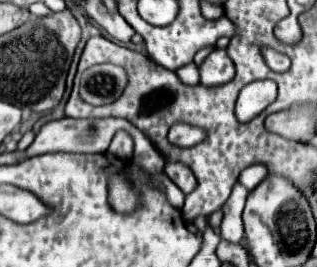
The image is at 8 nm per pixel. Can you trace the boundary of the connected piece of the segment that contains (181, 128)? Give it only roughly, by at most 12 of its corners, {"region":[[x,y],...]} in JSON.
{"region":[[175,122],[169,142],[195,146],[205,140],[205,130],[193,124]]}

